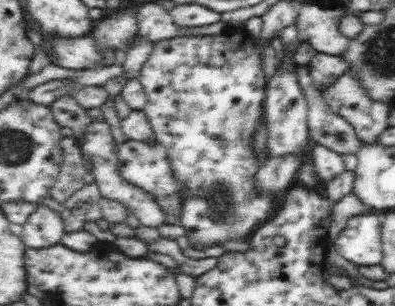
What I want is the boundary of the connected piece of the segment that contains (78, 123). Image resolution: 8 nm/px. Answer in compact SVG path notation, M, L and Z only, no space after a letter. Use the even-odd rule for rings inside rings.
M65 94L59 100L55 100L53 104L49 104L49 109L60 127L71 128L71 136L77 141L81 140L81 136L85 134L85 128L93 122L86 109L79 106L71 94Z

